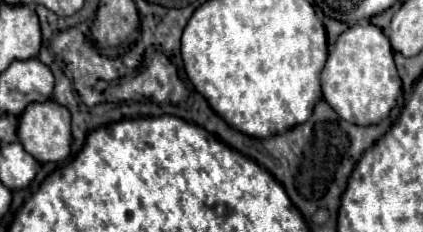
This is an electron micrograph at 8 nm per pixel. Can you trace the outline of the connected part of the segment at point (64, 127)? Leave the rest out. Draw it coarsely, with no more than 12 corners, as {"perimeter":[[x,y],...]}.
{"perimeter":[[53,99],[29,103],[17,137],[37,161],[65,161],[71,115]]}

